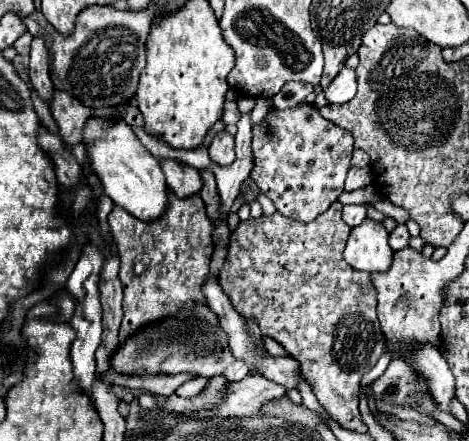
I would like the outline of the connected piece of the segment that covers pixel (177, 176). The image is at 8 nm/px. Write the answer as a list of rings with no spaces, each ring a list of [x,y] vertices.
[[[161,160],[161,168],[167,178],[169,190],[177,198],[187,198],[187,196],[201,192],[203,180],[201,180],[197,168],[191,168],[187,164],[179,164],[177,160]]]

